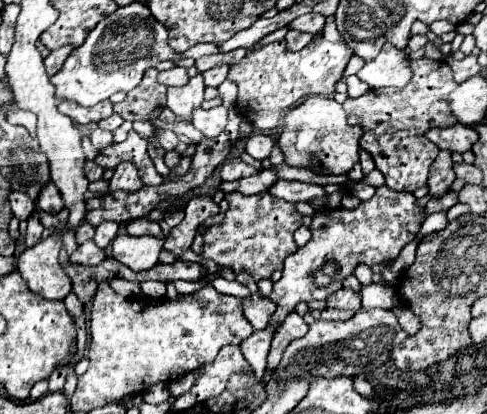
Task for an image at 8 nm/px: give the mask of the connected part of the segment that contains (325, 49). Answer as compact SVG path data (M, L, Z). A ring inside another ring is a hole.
M328 16L324 30L314 34L312 42L306 48L292 54L284 50L284 42L272 42L260 50L248 52L238 64L232 64L228 78L238 86L236 108L252 122L252 126L260 130L276 128L282 116L298 100L312 94L334 94L334 86L342 78L342 72L350 58L352 50L348 50L346 42L340 38L334 16Z

